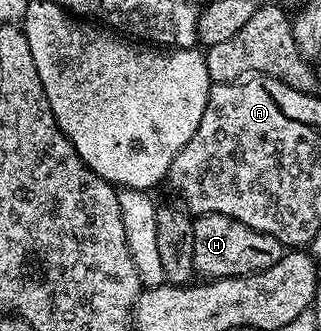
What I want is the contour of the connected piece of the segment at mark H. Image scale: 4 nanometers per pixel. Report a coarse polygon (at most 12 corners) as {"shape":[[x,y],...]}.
{"shape":[[223,213],[194,217],[199,278],[272,267],[284,246]]}

